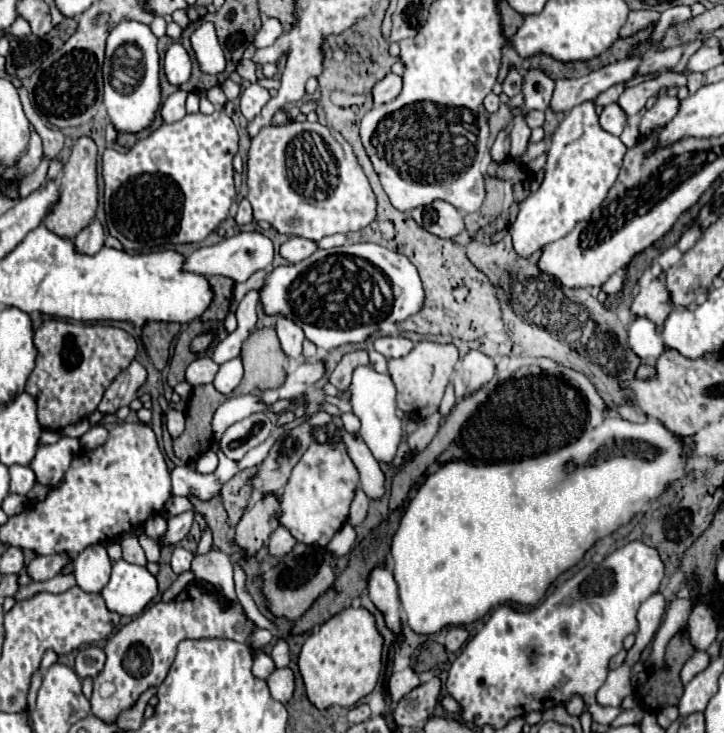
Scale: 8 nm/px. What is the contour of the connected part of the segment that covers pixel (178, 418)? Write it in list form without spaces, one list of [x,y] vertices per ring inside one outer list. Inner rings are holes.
[[[170,409],[166,413],[166,429],[172,437],[178,437],[184,431],[184,413],[180,413],[176,409]]]

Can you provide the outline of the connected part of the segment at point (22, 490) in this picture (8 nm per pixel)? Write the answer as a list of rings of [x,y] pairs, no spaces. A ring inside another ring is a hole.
[[[12,465],[10,467],[10,491],[18,495],[28,495],[36,485],[34,471],[28,465]]]

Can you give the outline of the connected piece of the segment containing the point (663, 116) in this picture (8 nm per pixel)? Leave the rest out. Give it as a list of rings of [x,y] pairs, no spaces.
[[[660,95],[658,103],[642,115],[642,119],[640,119],[640,123],[638,123],[640,135],[642,135],[642,137],[648,137],[648,135],[660,131],[660,129],[676,115],[678,103],[680,103],[680,101],[678,101],[676,97]]]

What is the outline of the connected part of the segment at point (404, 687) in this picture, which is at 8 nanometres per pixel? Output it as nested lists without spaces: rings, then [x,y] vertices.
[[[404,669],[400,673],[392,673],[392,677],[388,681],[390,697],[392,697],[392,701],[400,701],[406,693],[410,693],[412,689],[416,689],[420,685],[422,685],[422,679],[412,669]]]

